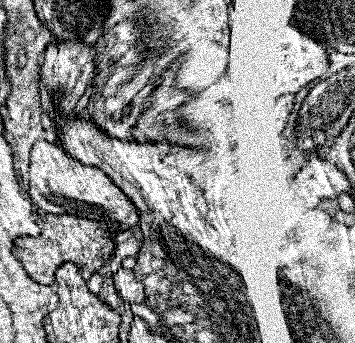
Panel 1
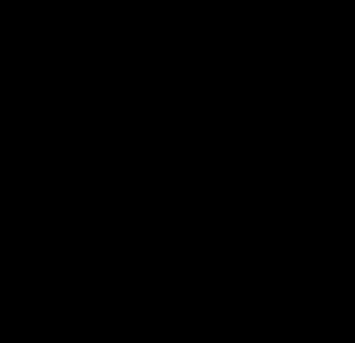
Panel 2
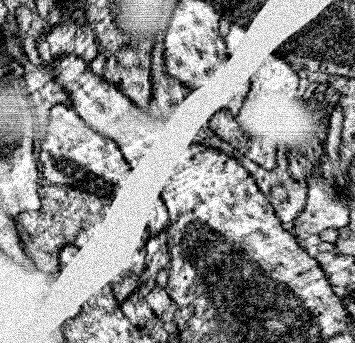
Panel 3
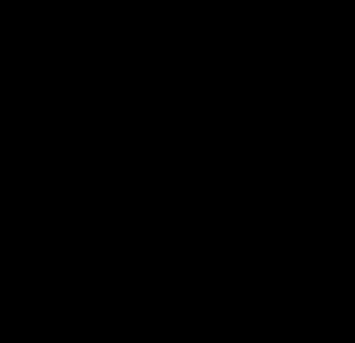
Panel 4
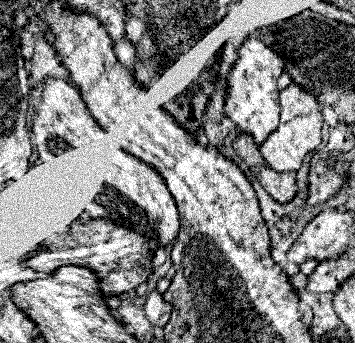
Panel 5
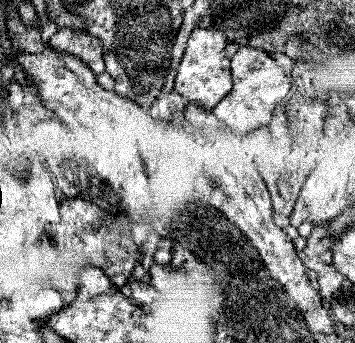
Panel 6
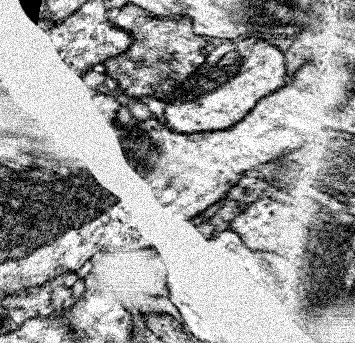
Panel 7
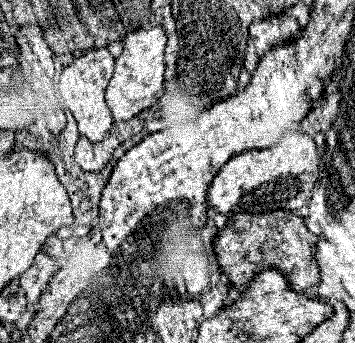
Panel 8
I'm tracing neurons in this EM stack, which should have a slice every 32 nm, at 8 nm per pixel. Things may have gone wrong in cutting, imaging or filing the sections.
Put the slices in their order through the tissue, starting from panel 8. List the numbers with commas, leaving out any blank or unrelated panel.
8, 7, 6, 5, 3, 1

